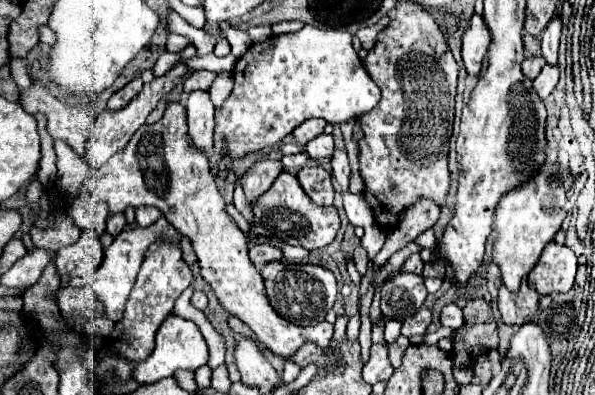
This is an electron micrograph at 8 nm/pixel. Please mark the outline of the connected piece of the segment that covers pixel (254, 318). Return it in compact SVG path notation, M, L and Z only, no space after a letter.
M168 103L164 117L154 125L142 125L124 151L116 153L102 169L84 181L82 191L88 191L96 201L108 203L110 213L140 205L158 207L170 225L192 241L200 275L210 283L222 307L244 321L274 355L290 357L306 341L320 347L330 345L332 323L324 321L314 327L298 327L274 313L272 305L266 301L264 279L248 257L248 237L226 213L226 203L216 189L208 157L186 141L186 129L186 107L182 103Z

